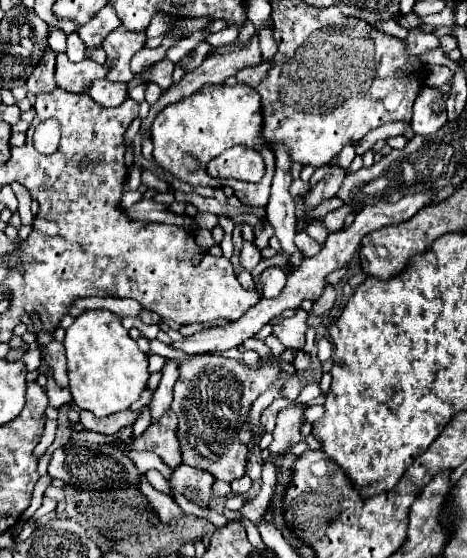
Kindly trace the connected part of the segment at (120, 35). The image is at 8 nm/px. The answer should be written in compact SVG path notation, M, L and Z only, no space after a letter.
M118 27L103 41L102 48L106 52L110 70L106 79L114 83L128 83L136 79L130 71L130 59L136 51L144 47L146 35L144 33L130 33L124 27Z

